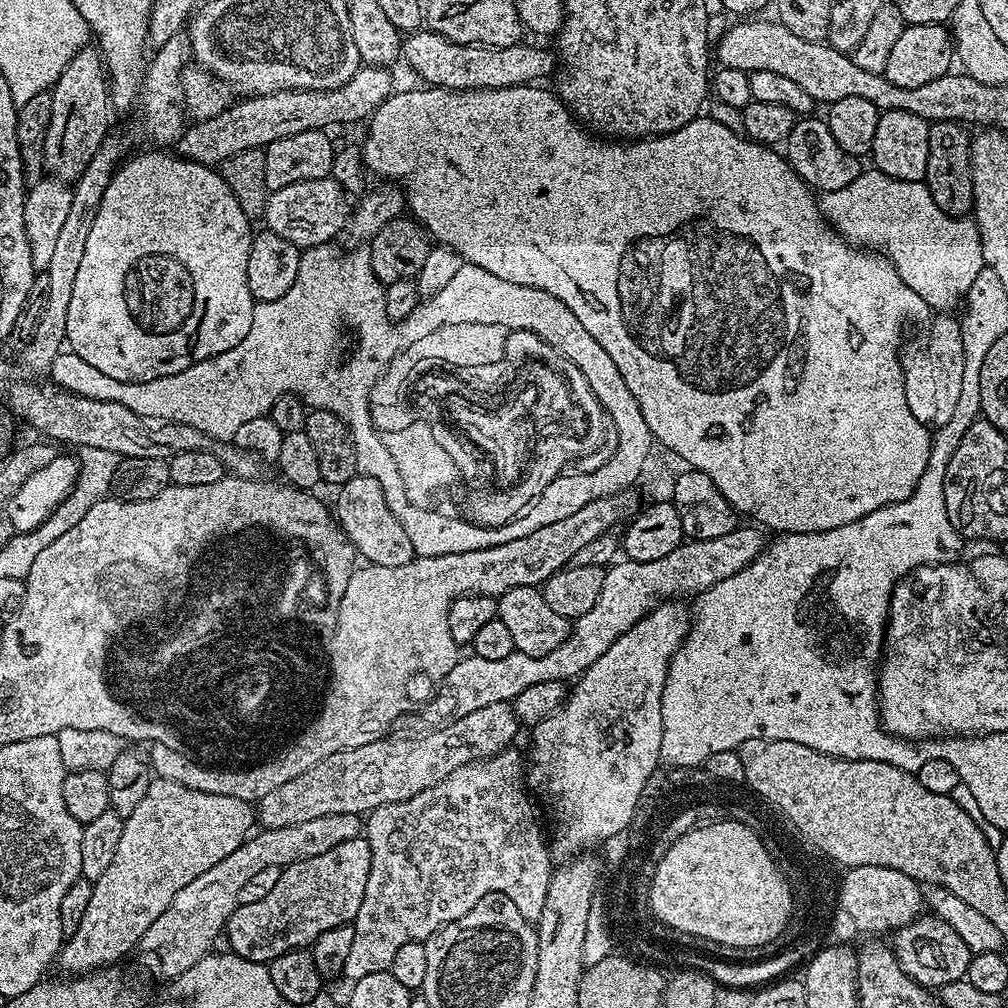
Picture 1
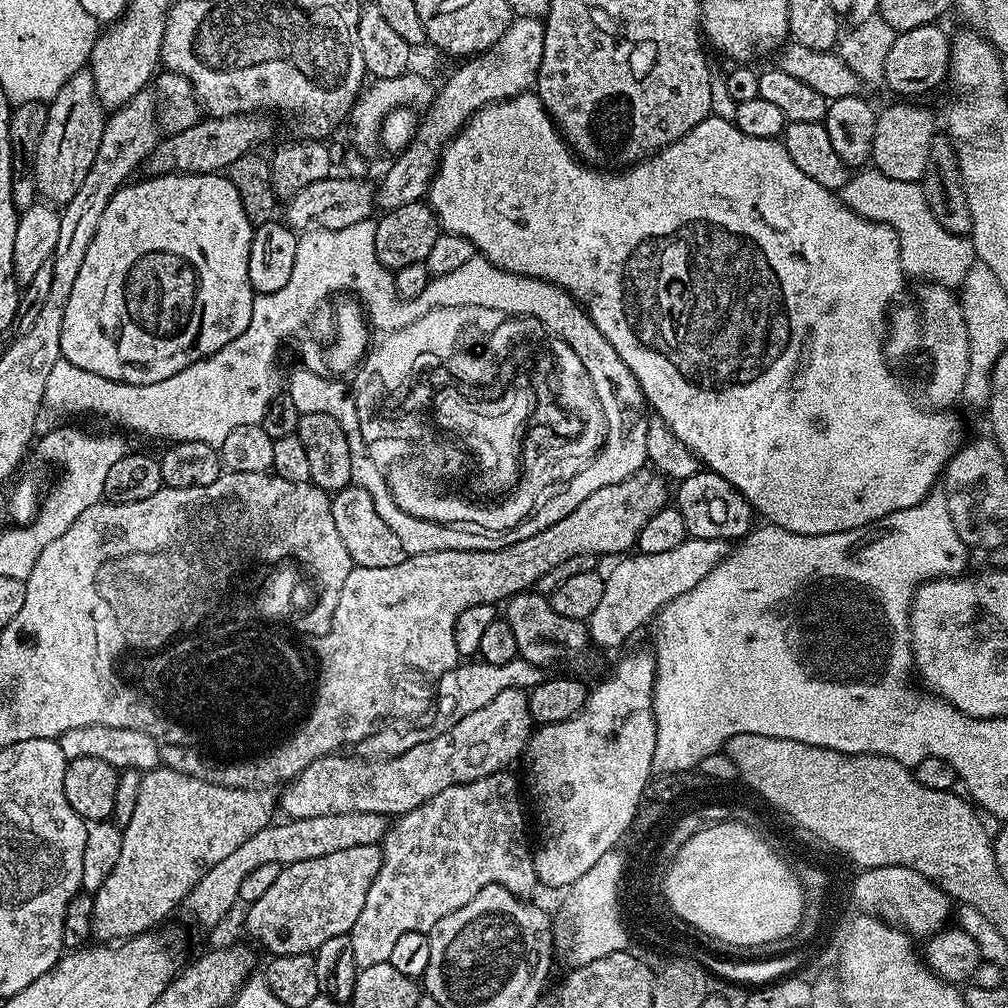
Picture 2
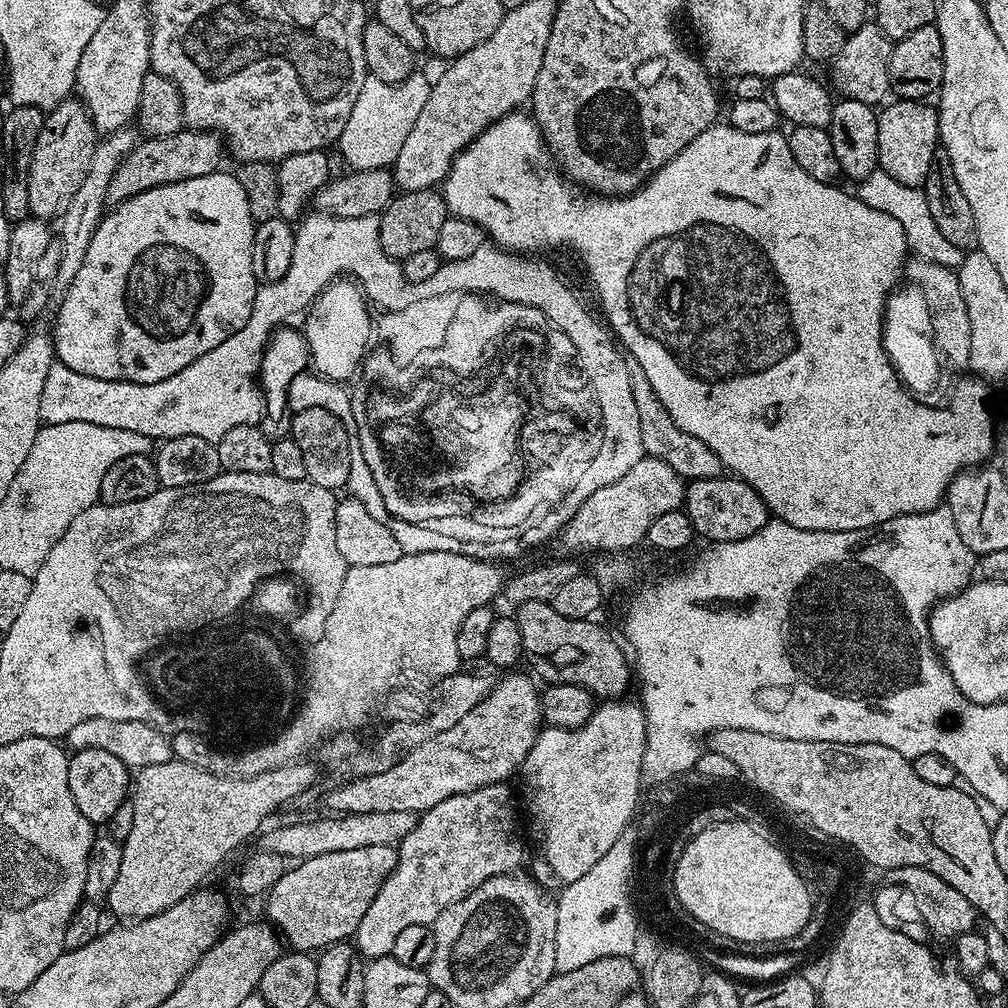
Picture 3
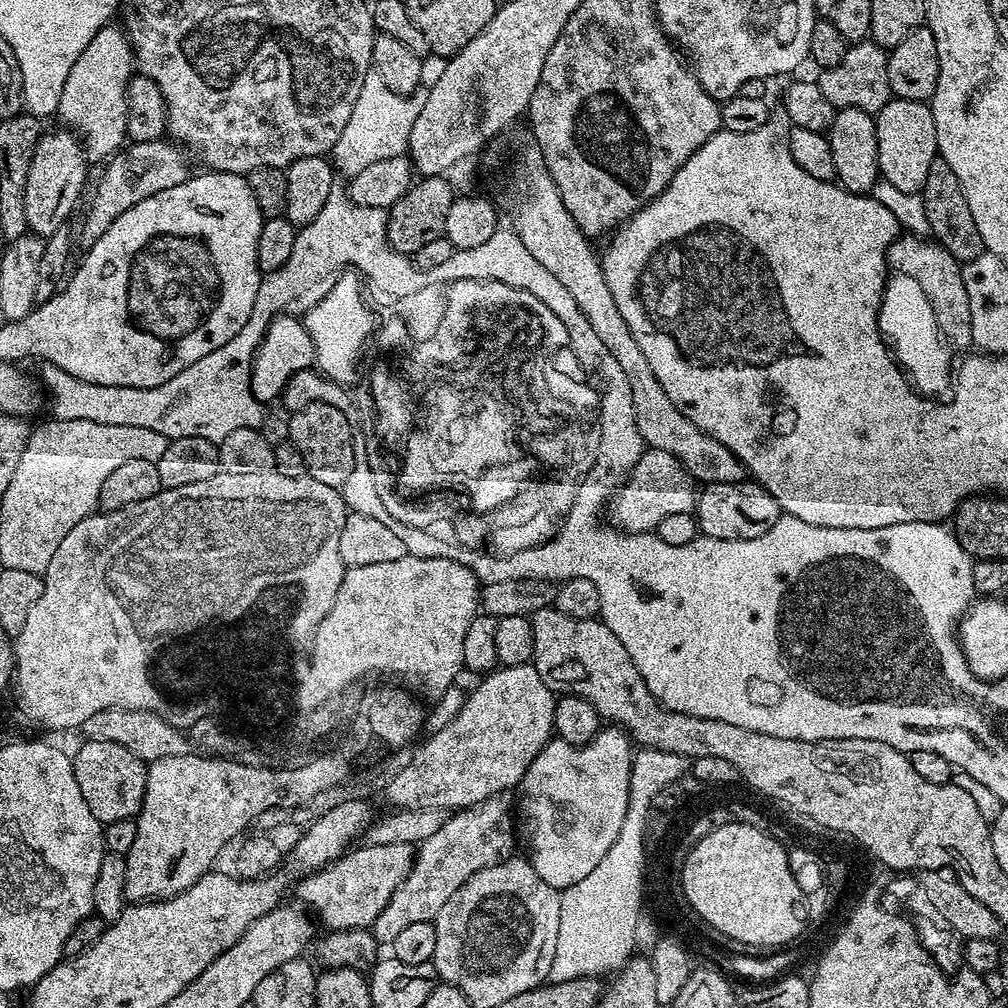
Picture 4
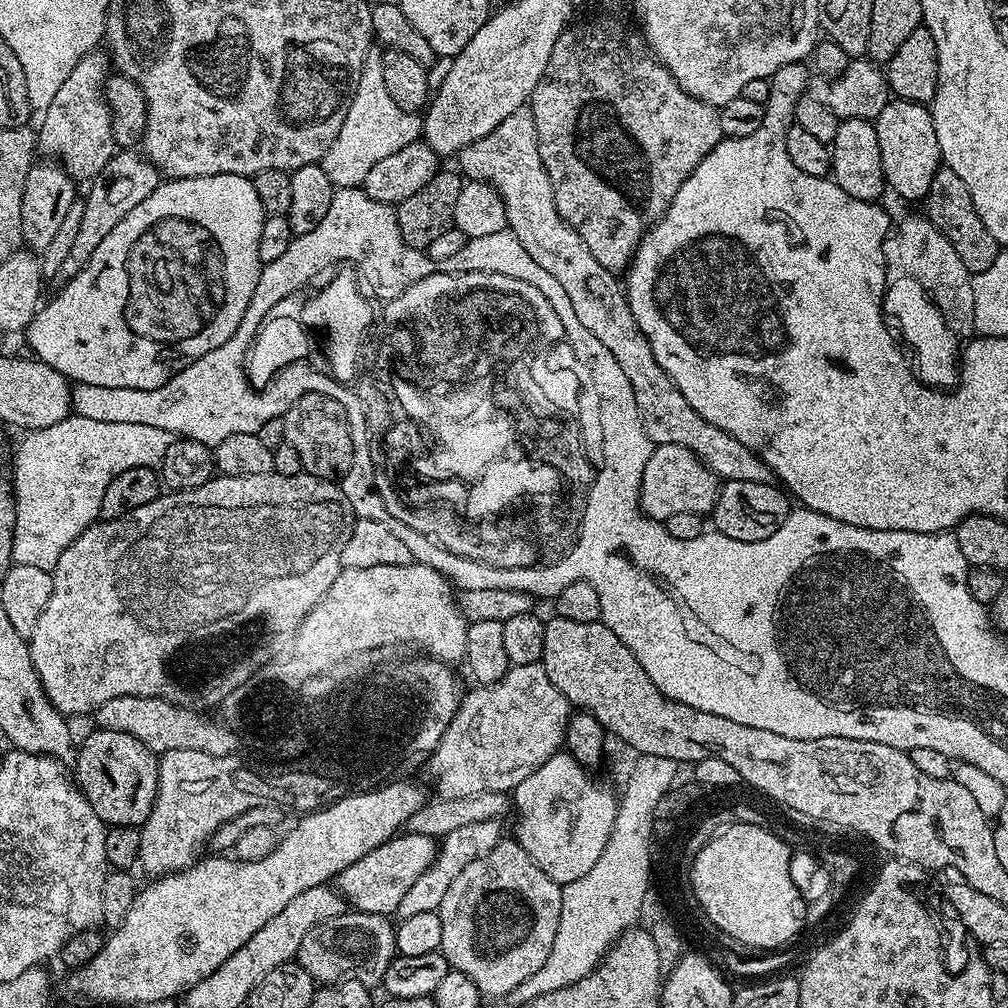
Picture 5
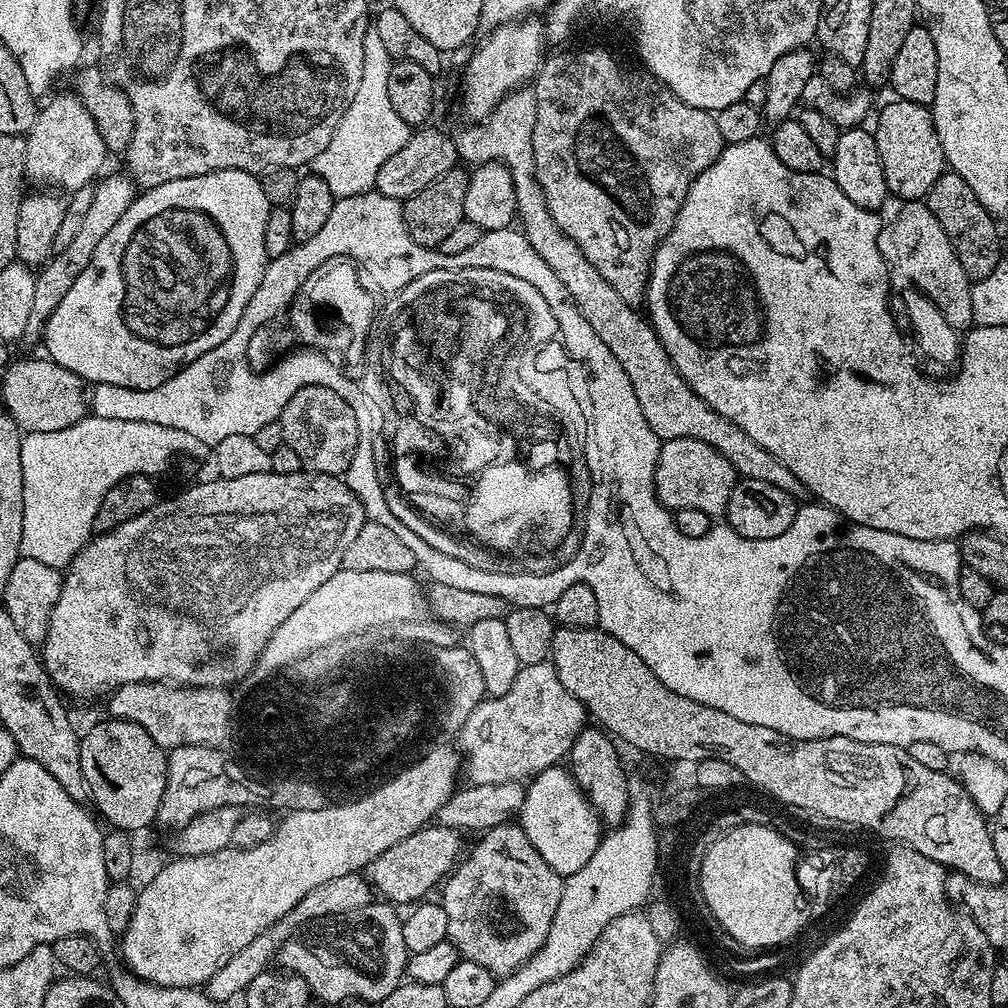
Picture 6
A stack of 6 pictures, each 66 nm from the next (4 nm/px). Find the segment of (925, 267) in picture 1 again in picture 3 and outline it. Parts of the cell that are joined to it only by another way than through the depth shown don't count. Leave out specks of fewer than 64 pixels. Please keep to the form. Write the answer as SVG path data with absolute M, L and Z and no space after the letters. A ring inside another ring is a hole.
M879 170L871 172L866 179L859 181L858 195L866 206L872 206L874 210L880 210L882 214L890 214L902 222L903 232L908 236L909 249L914 250L917 257L932 260L935 264L941 264L943 268L952 268L959 265L962 259L961 249L950 246L946 237L934 226L934 218L930 218L926 198L920 188L896 188L896 180L890 178L890 174Z

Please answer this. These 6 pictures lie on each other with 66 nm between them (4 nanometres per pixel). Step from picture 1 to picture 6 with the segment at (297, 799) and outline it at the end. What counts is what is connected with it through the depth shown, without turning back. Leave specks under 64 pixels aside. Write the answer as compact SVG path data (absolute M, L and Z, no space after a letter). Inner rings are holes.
M551 662L543 664L525 664L521 667L514 686L501 696L488 696L466 718L460 727L458 751L462 757L462 772L468 784L492 786L498 782L524 782L536 776L542 770L557 767L567 757L574 746L574 738L586 727L586 709L566 686L554 670Z

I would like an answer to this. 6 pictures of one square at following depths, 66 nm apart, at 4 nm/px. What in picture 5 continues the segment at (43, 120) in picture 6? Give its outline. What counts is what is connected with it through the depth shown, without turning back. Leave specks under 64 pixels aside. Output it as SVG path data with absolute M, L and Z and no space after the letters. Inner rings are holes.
M107 51L87 52L78 66L70 70L70 78L62 82L58 94L54 94L54 102L43 109L44 121L38 124L39 151L48 155L45 157L55 158L77 182L91 181L118 151L112 129L112 111L104 98L104 82L109 75L110 57Z

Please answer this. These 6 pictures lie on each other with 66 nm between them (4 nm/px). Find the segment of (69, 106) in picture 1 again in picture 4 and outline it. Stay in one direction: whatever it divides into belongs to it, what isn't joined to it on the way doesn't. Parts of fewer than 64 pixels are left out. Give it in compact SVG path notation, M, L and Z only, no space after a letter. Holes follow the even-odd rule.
M71 130L45 131L36 143L34 158L30 162L30 174L26 174L26 222L33 236L47 237L54 230L65 227L68 215L76 208L84 183L88 180L90 161L84 151L81 137Z

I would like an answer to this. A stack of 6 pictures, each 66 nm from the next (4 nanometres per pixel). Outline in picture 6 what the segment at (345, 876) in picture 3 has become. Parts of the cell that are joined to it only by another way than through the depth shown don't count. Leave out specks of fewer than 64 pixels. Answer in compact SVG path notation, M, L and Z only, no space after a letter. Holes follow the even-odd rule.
M439 822L429 823L410 838L402 838L398 846L390 846L386 854L378 854L370 866L370 883L385 901L401 906L407 900L419 901L432 887L439 885L451 873L457 863L456 851L460 848L461 833L454 828L442 826Z

